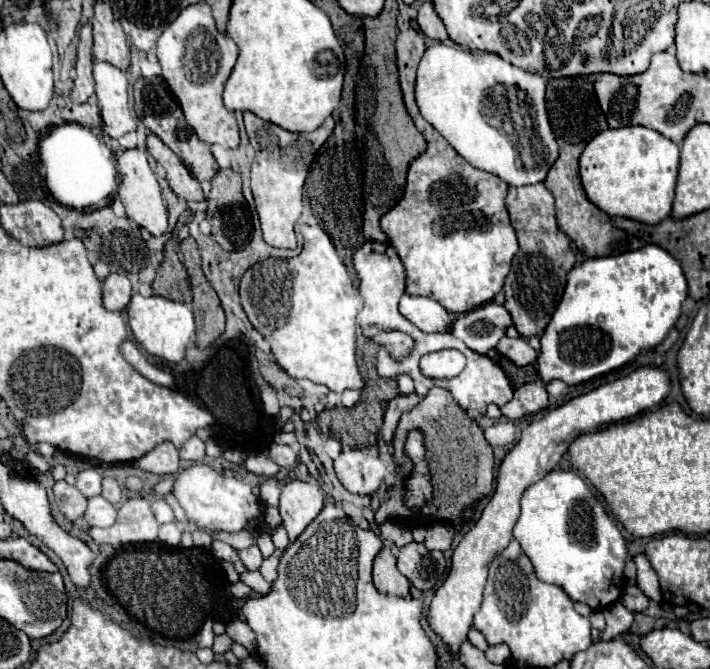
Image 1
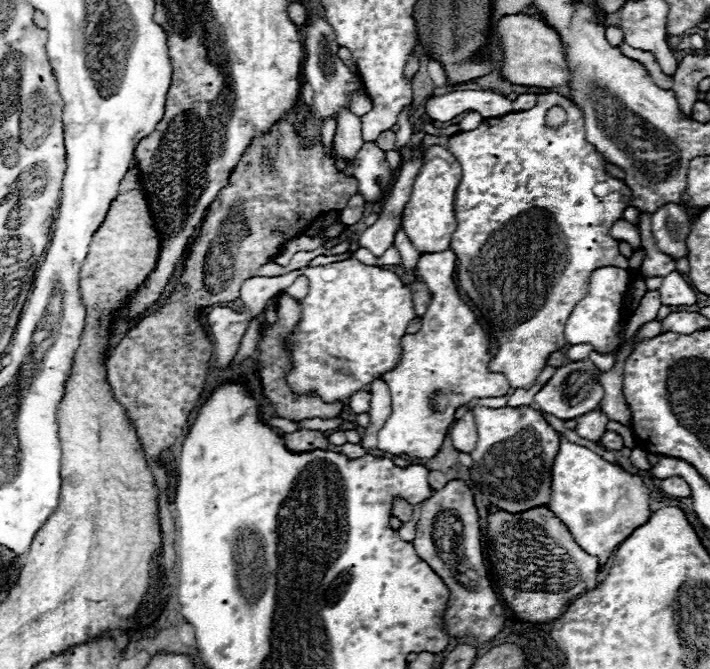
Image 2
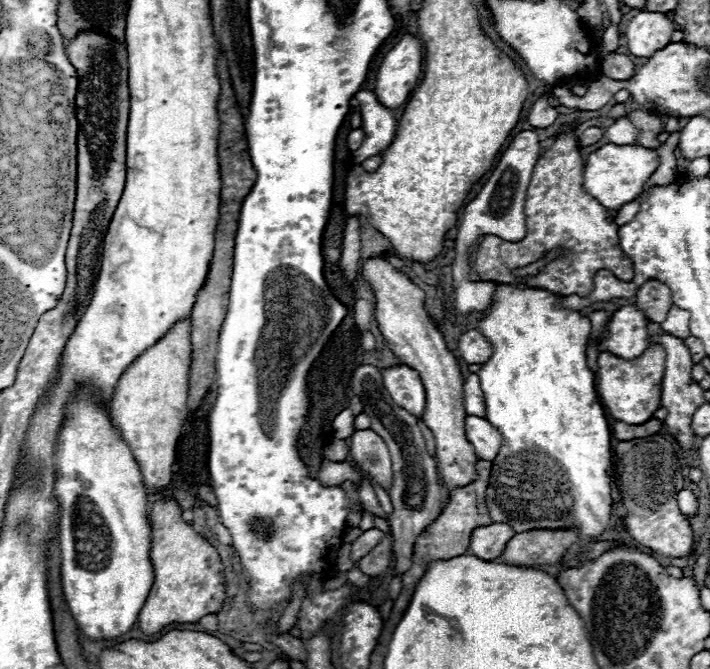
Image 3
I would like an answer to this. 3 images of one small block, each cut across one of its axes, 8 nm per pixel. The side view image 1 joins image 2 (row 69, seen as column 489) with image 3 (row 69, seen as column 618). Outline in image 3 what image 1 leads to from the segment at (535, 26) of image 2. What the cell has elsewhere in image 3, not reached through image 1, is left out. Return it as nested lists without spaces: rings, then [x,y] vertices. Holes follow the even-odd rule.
[[[406,34],[382,60],[374,82],[374,96],[386,108],[402,106],[418,84],[422,48],[418,38]]]

